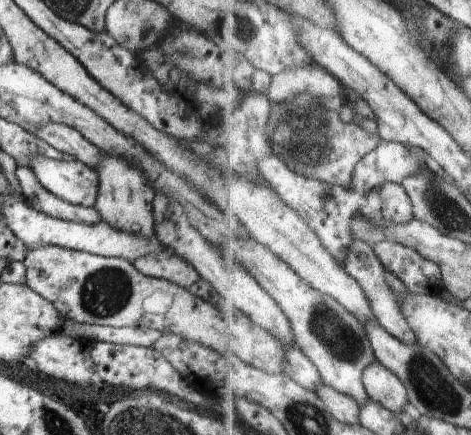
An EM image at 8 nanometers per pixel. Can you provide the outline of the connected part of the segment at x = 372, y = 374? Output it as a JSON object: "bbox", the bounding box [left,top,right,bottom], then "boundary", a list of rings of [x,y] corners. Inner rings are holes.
{"bbox":[364,361,409,412],"boundary":[[[380,361],[371,364],[364,373],[364,384],[369,396],[392,412],[405,411],[409,406],[409,392],[401,378]]]}

